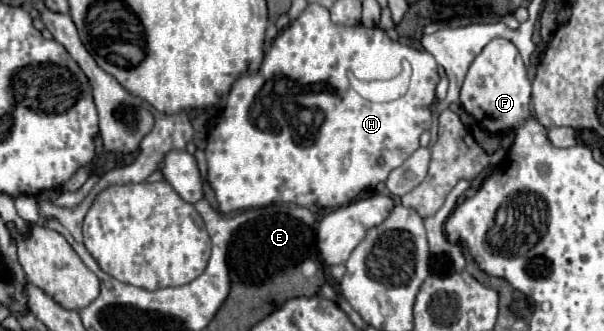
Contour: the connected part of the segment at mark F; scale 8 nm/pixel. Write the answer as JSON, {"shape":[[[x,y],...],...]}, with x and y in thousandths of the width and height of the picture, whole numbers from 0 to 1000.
{"shape":[[[833,118],[810,130],[786,172],[767,245],[760,293],[767,335],[790,372],[796,372],[806,402],[820,408],[820,402],[853,396],[856,384],[863,384],[876,360],[876,305],[879,305],[879,251],[873,239],[873,208],[856,148]]]}

